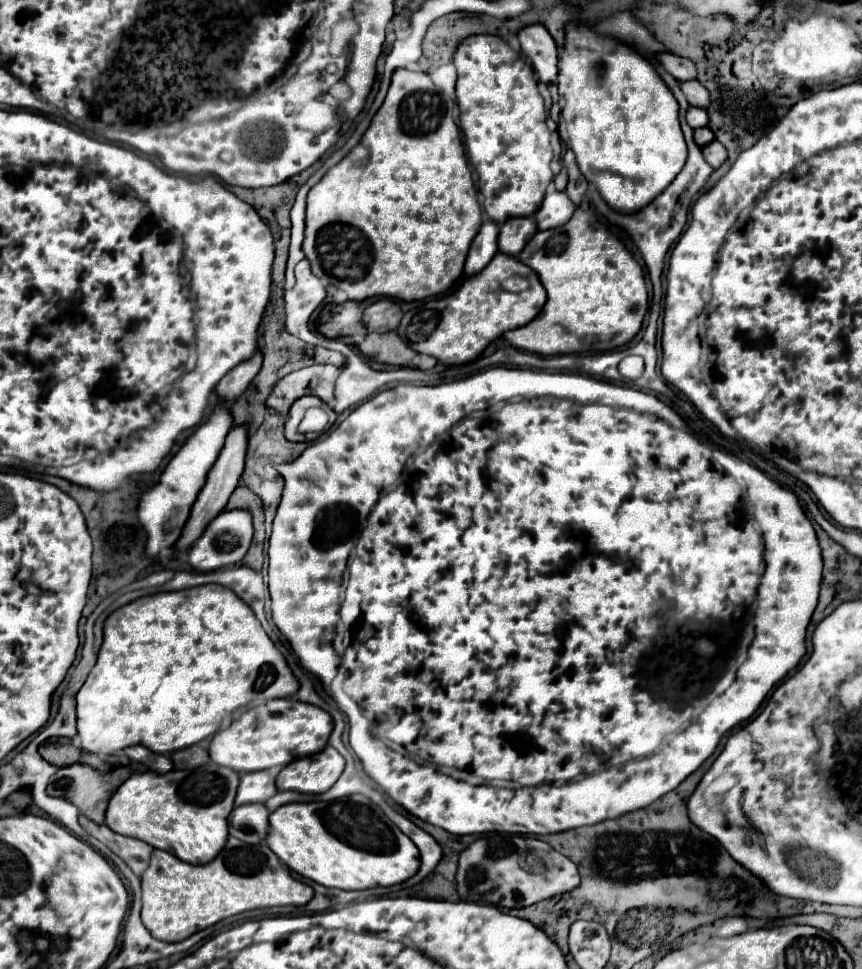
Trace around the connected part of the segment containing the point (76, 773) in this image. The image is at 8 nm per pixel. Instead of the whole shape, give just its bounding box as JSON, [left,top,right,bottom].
[49,764,117,824]

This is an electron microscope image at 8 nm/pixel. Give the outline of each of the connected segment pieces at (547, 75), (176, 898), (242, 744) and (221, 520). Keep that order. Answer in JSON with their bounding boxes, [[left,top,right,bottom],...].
[[517,24,557,86],[141,838,313,942],[209,700,333,773],[189,510,253,572]]

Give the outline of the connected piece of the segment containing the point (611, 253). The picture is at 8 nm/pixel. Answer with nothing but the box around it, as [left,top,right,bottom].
[505,204,649,356]

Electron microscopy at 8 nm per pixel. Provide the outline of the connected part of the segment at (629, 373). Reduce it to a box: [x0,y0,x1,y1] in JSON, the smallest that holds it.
[619,356,643,380]

